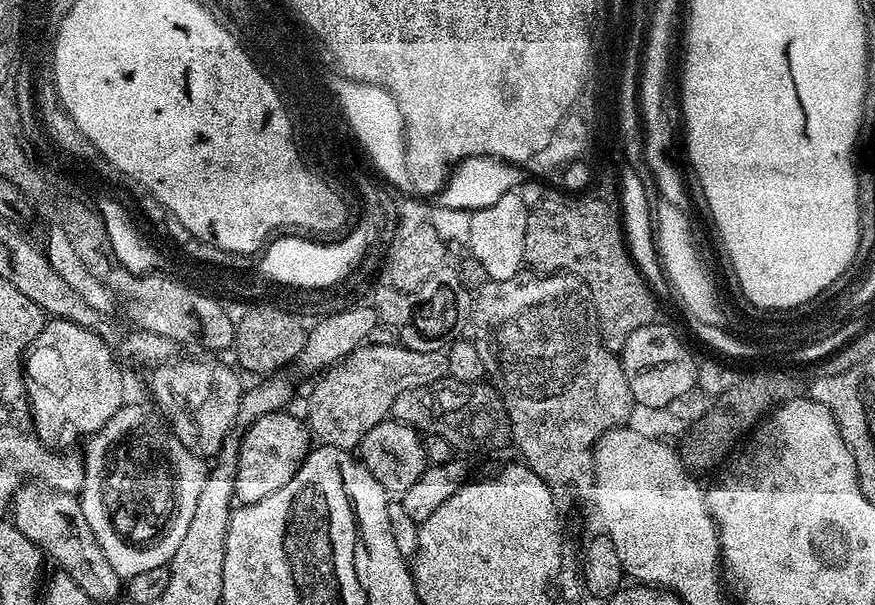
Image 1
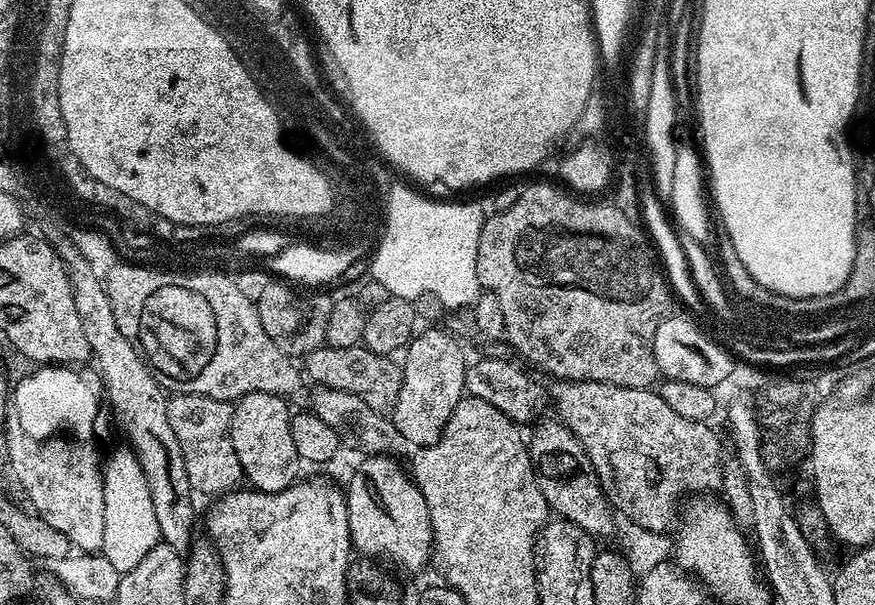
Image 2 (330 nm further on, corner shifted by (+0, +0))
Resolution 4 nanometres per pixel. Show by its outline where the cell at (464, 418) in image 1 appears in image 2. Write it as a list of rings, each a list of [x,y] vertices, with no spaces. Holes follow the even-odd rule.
[[[321,346],[303,357],[302,368],[307,379],[309,376],[313,380],[313,385],[354,394],[355,397],[362,398],[371,410],[388,414],[396,405],[398,390],[404,377],[403,367],[394,361],[392,356],[379,356],[363,346],[355,348]]]

